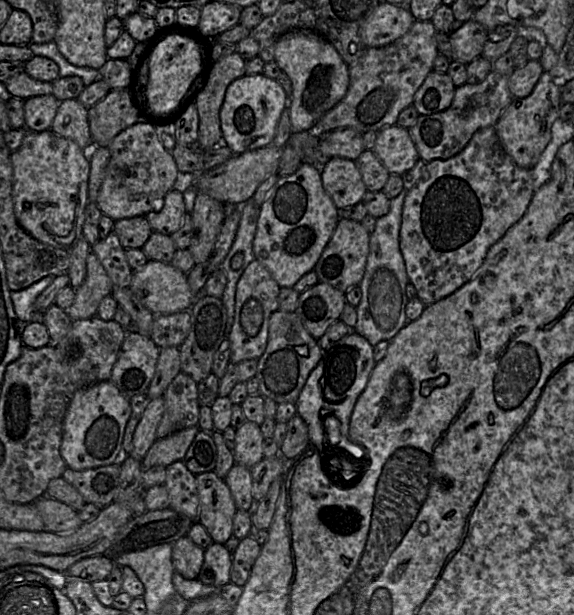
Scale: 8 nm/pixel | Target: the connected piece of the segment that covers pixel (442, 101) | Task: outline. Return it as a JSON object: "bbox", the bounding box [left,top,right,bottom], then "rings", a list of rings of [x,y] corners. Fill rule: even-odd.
{"bbox":[413,70,456,115],"rings":[[[432,70],[414,94],[413,106],[420,115],[446,110],[452,103],[456,86],[445,73]]]}

